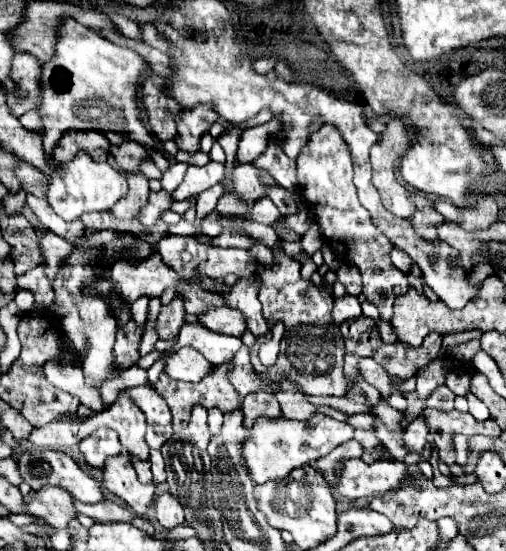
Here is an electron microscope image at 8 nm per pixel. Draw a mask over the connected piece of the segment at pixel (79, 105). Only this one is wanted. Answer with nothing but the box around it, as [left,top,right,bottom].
[42,18,156,150]

